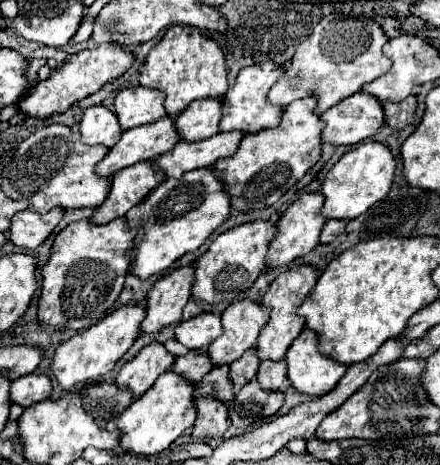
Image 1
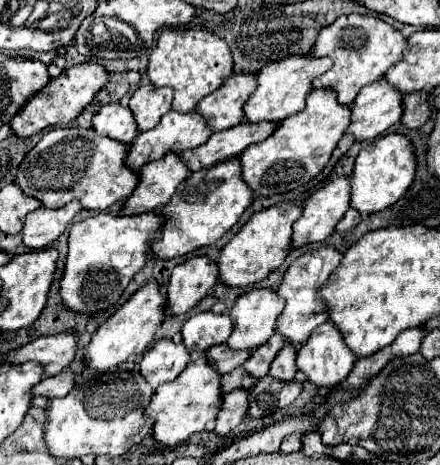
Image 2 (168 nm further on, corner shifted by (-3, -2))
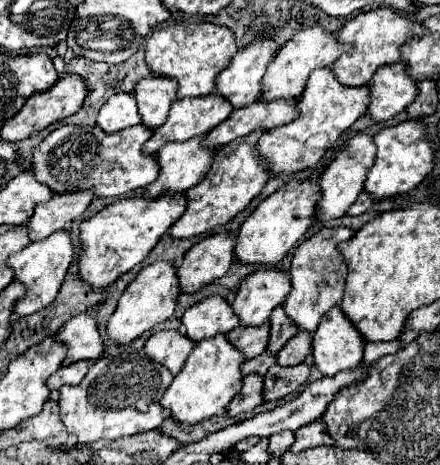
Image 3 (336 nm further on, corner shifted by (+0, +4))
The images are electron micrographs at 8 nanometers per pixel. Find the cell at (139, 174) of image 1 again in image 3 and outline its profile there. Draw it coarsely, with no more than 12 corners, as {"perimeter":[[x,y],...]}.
{"perimeter":[[203,138],[155,154],[159,176],[145,200],[185,192],[205,176],[213,152]]}

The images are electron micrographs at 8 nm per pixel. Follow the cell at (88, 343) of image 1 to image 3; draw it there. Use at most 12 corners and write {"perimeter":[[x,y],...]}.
{"perimeter":[[153,262],[107,322],[121,346],[165,322],[179,294],[175,266]]}

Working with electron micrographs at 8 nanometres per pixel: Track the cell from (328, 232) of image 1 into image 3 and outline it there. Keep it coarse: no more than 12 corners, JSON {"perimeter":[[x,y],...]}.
{"perimeter":[[361,192],[355,204],[347,210],[349,216],[367,212],[373,204],[367,192]]}

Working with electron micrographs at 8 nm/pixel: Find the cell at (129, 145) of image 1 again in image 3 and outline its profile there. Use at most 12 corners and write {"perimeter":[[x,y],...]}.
{"perimeter":[[217,94],[181,98],[145,142],[157,154],[167,142],[207,134],[231,114]]}

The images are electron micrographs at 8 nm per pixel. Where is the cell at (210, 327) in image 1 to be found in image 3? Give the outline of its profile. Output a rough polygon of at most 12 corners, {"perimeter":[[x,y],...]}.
{"perimeter":[[221,296],[185,310],[193,342],[227,334],[239,318]]}

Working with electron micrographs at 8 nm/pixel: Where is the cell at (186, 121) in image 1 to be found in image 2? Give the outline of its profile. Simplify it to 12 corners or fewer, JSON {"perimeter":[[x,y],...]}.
{"perimeter":[[238,72],[196,110],[214,130],[238,126],[256,72]]}

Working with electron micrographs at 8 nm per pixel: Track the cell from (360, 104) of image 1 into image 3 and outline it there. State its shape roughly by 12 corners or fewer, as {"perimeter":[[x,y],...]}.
{"perimeter":[[401,62],[369,82],[367,116],[393,120],[415,100],[417,86]]}

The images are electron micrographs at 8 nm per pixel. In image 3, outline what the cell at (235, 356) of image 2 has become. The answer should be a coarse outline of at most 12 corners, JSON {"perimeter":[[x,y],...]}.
{"perimeter":[[269,322],[257,328],[237,326],[227,340],[245,360],[263,354]]}

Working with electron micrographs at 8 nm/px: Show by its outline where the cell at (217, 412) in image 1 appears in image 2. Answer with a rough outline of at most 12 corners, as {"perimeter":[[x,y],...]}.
{"perimeter":[[232,390],[216,418],[226,436],[244,420],[250,390]]}

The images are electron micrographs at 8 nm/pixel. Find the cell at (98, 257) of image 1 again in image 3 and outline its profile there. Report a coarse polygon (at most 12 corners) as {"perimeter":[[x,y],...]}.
{"perimeter":[[123,198],[79,224],[79,278],[109,288],[185,212]]}

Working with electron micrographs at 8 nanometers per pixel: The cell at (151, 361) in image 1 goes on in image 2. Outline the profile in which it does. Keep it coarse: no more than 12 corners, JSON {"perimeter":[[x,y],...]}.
{"perimeter":[[158,340],[140,372],[152,388],[172,382],[190,362],[184,344]]}

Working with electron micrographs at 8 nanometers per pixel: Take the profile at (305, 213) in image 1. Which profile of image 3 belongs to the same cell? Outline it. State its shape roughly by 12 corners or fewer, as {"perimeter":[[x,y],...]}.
{"perimeter":[[355,134],[321,174],[317,222],[345,216],[375,158]]}

